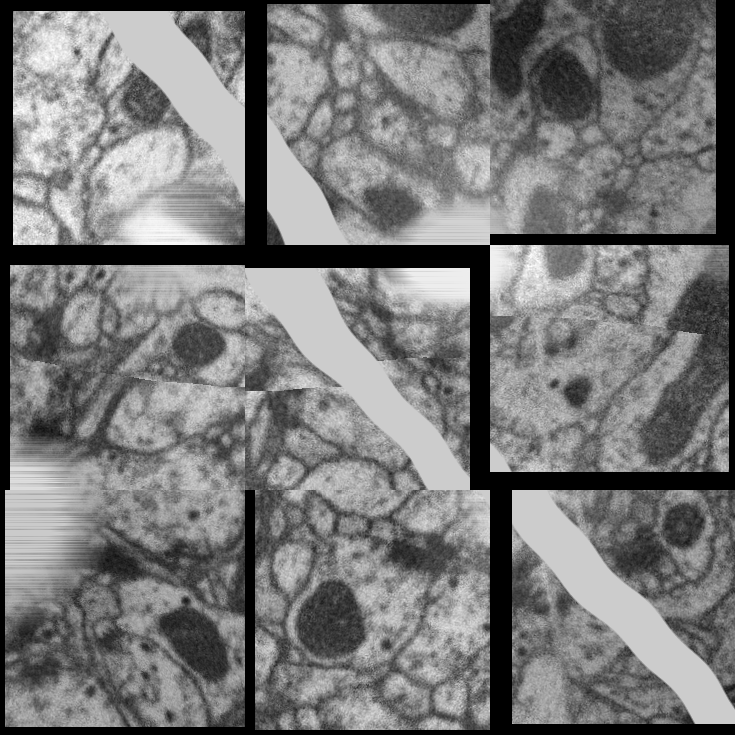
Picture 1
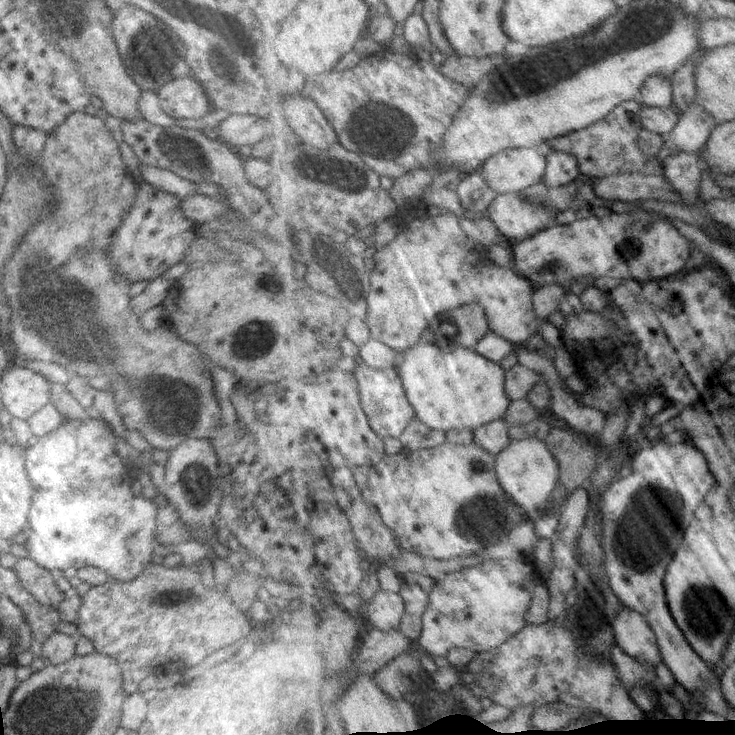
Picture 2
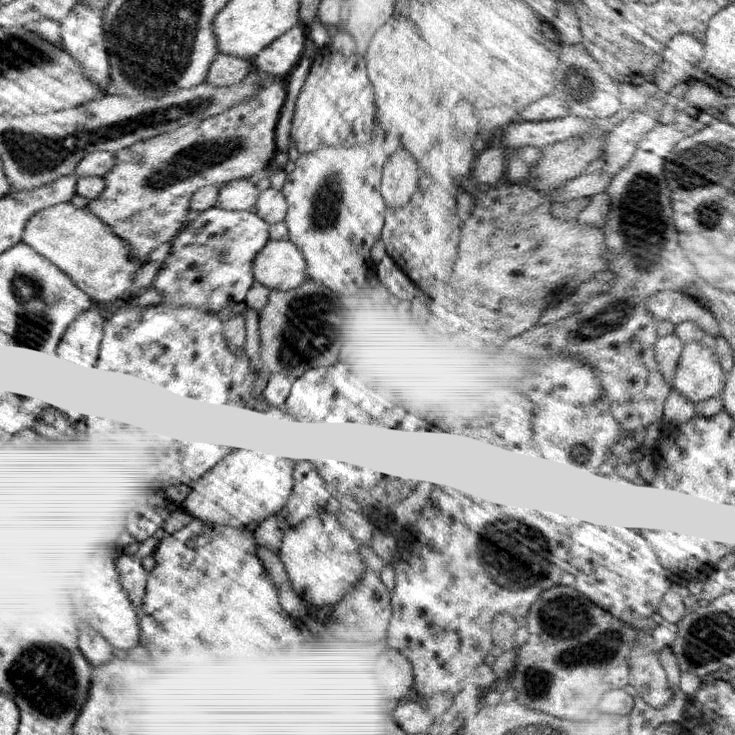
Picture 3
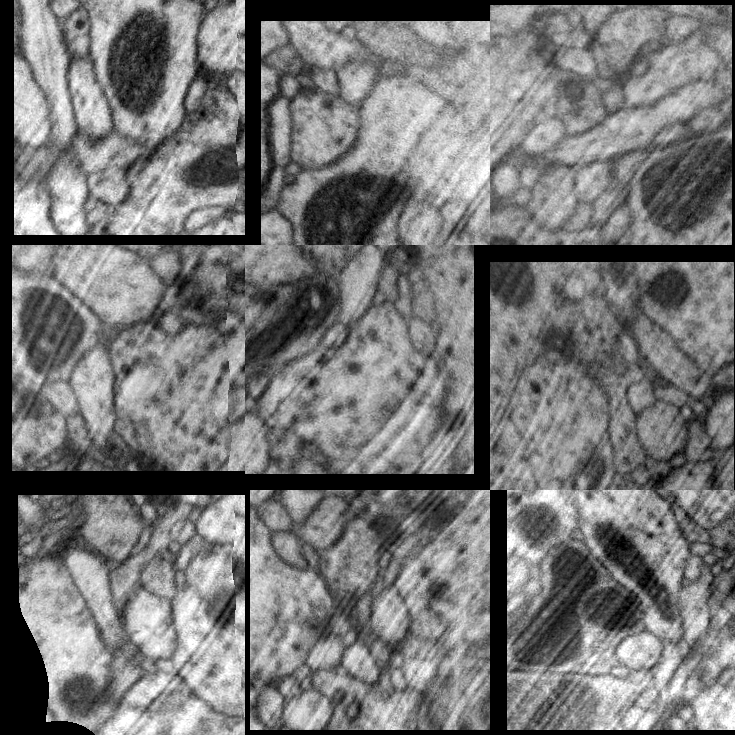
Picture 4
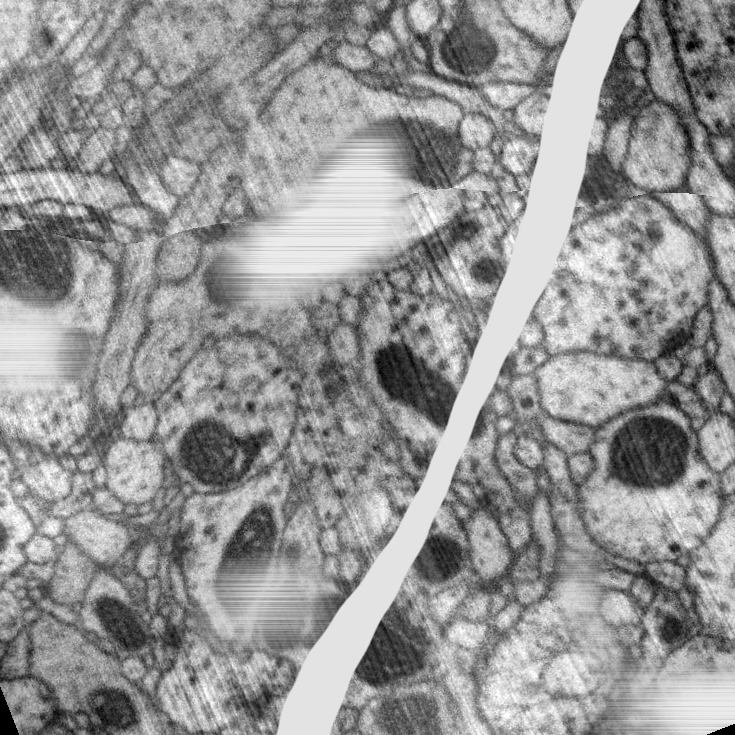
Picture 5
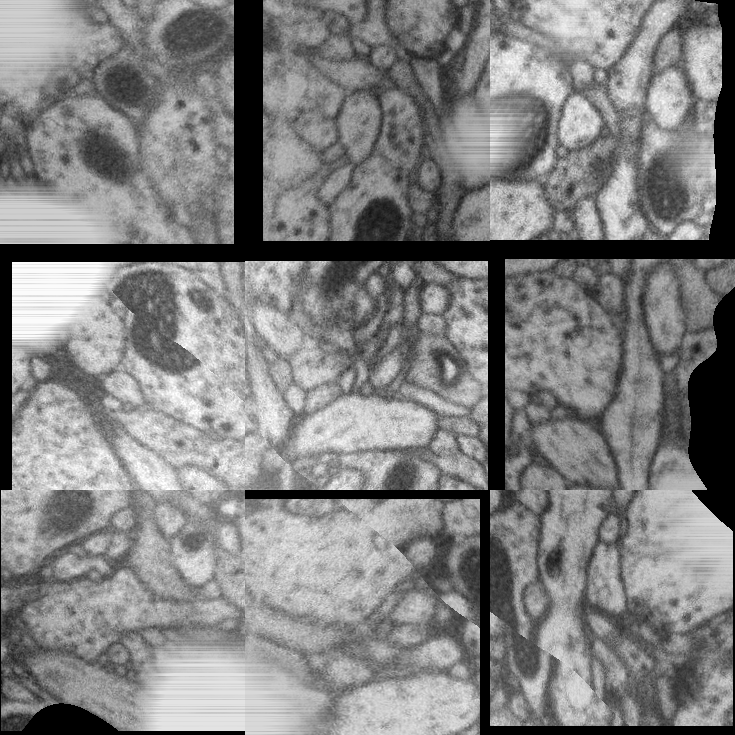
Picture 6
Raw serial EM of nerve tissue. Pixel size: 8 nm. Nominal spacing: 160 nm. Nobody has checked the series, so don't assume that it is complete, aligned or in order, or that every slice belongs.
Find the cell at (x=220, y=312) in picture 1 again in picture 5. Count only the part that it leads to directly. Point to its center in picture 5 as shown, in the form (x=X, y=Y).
(x=538, y=115)

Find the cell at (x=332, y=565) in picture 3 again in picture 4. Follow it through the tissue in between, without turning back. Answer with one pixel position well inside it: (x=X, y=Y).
(x=319, y=531)

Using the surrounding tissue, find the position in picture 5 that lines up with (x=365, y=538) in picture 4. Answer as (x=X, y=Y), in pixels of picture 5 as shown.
(x=489, y=476)

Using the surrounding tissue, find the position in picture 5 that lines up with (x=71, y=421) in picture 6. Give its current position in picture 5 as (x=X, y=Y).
(x=79, y=397)

